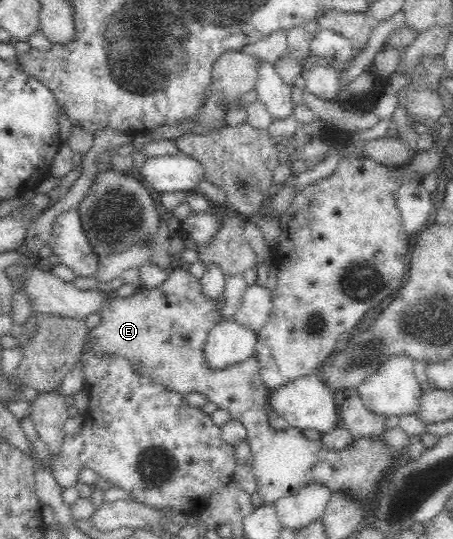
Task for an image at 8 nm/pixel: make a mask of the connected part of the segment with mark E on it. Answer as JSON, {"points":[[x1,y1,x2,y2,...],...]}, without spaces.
{"points":[[46,264,37,265,30,270,26,286,28,286,31,308,38,314,53,316,88,316,95,312,100,314,101,322,85,334,81,352,93,353,99,357,123,357,140,380,147,379,153,385,159,385,163,389,180,395,199,392,209,402,213,402,217,408,227,409,231,418,241,422,246,428,246,441,254,456,253,468,258,494,263,505,273,505,277,499,294,495,306,486,321,485,327,488,331,496,347,497,351,504,359,505,364,519,369,516,369,510,374,512,382,486,390,481,395,470,407,459,404,450,397,451,388,446,389,437,386,433,353,438,345,447,335,451,324,447,319,439,307,438,302,430,295,427,288,426,283,430,273,430,266,419,268,413,267,388,260,375,261,363,256,353,246,358,242,365,231,366,223,370,211,370,203,364,203,349,201,348,203,348,203,342,207,340,208,331,219,322,215,312,221,298,215,302,203,299,203,295,199,293,199,281,185,266,177,265,169,270,169,273,167,280,157,288,143,289,129,297,115,297,112,300,106,300,105,294,98,290,84,291,76,288,73,283,65,282,62,278,55,276]]}

